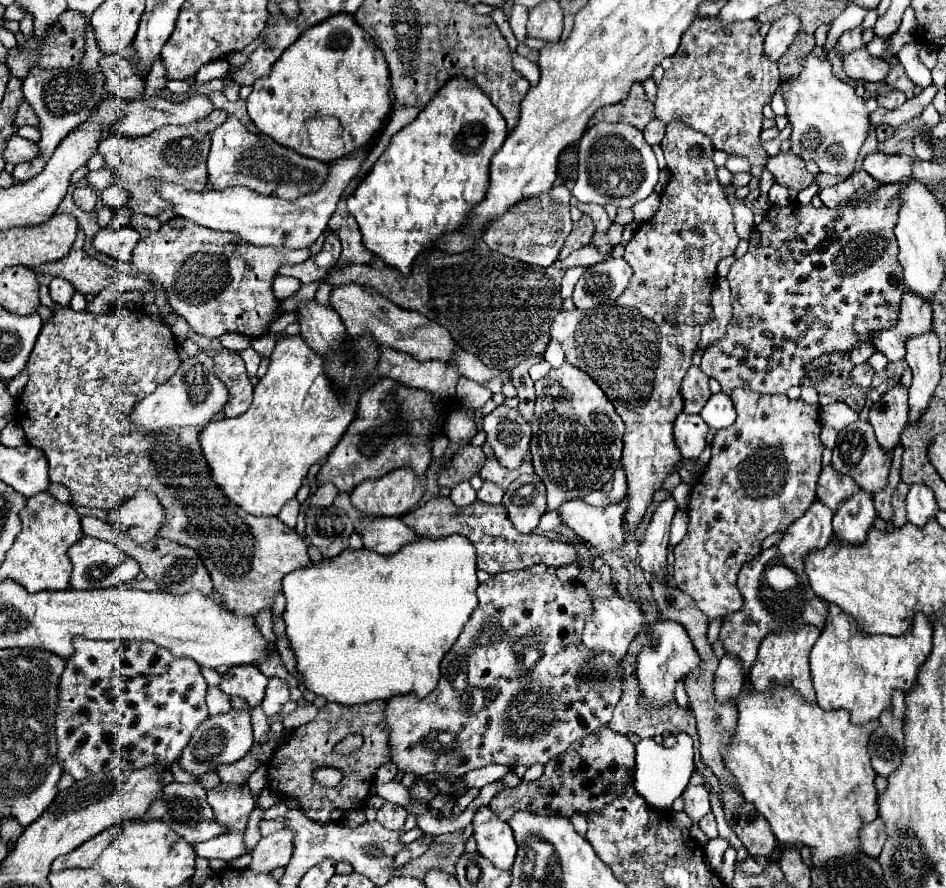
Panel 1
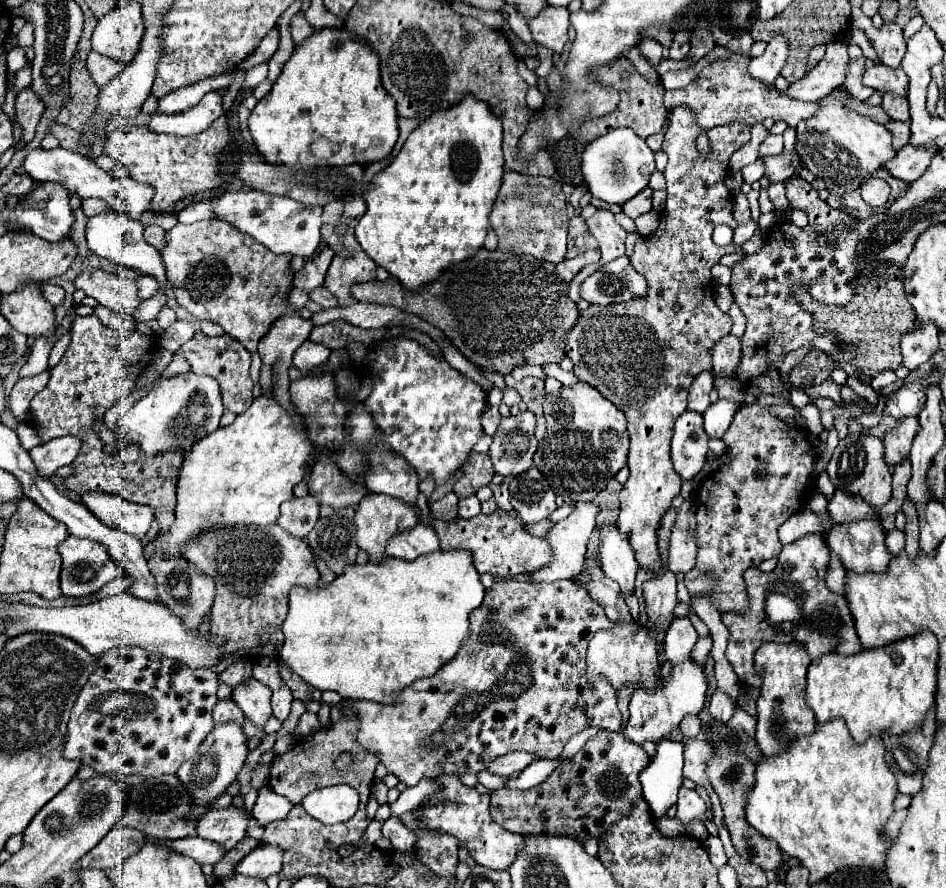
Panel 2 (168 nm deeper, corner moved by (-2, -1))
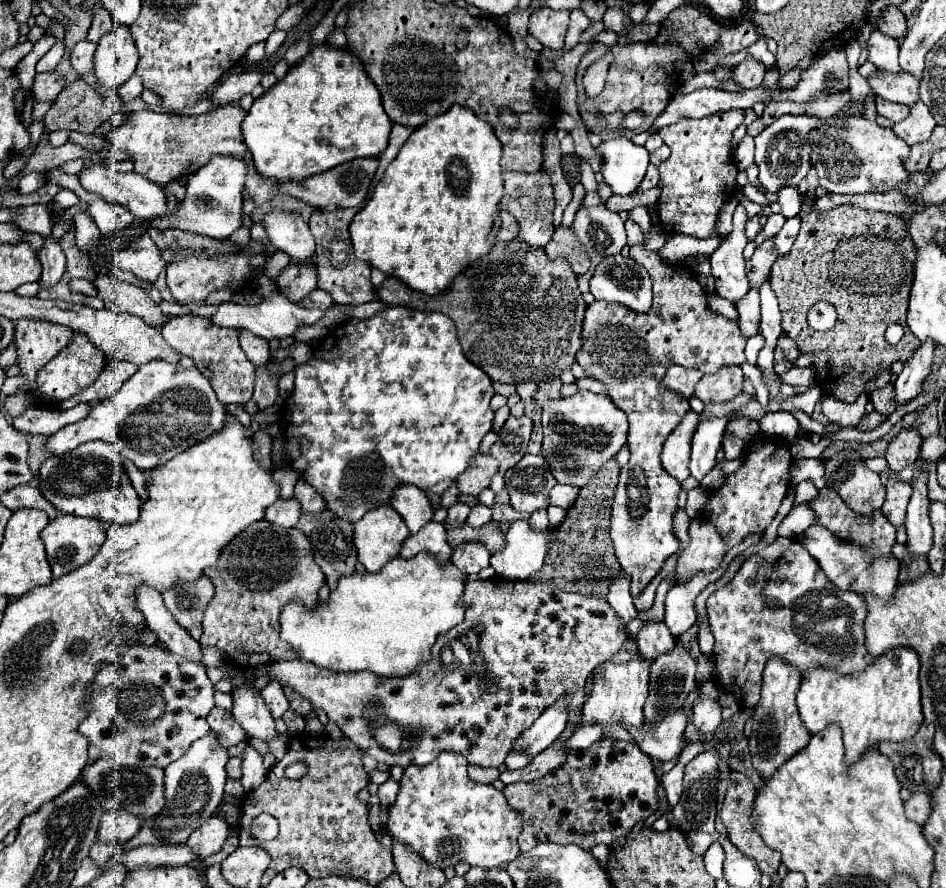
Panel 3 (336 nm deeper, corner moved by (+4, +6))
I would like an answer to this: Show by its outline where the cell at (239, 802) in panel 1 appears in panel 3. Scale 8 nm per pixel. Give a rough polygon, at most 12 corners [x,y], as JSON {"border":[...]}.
{"border":[[219,816],[199,826],[187,846],[199,856],[217,854],[229,836]]}

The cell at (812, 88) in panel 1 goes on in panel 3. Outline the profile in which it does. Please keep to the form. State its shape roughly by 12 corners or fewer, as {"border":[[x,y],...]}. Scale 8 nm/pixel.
{"border":[[875,120],[811,136],[835,194],[903,190],[909,146]]}

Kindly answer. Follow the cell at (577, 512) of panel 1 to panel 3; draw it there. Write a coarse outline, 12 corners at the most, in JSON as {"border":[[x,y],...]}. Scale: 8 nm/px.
{"border":[[627,576],[611,584],[607,602],[617,612],[627,632],[631,620],[639,616],[633,606]]}

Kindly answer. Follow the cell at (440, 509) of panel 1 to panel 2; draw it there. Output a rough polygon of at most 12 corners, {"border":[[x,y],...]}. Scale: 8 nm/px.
{"border":[[511,511],[429,517],[441,549],[469,549],[479,573],[543,569],[551,545]]}

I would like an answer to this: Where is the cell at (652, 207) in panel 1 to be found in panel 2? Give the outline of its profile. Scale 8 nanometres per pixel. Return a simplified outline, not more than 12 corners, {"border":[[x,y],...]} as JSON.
{"border":[[647,187],[622,205],[625,215],[637,219],[651,211],[653,191]]}

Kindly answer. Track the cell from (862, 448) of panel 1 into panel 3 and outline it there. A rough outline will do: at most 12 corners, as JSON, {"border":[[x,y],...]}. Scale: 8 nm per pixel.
{"border":[[851,450],[825,462],[833,488],[857,516],[885,502],[879,474]]}

